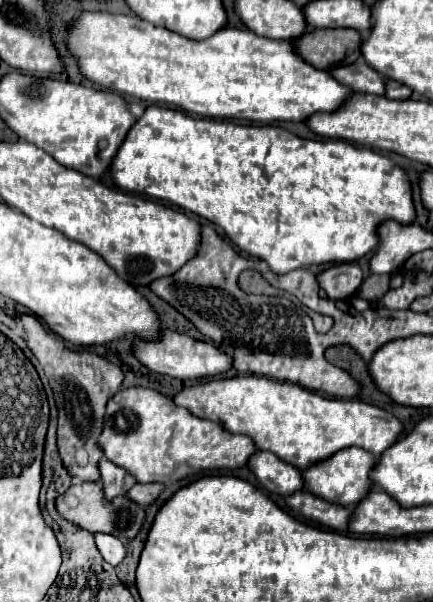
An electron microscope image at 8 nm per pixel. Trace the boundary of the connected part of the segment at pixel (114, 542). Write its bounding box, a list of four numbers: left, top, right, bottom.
[95,534,125,566]

